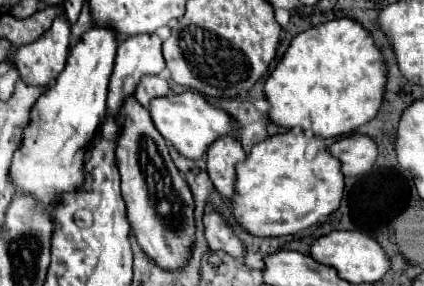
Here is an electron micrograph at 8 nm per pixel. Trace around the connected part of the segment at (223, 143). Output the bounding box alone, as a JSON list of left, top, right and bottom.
[205,134,245,196]

